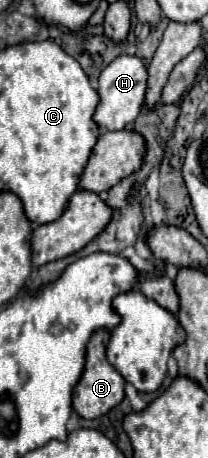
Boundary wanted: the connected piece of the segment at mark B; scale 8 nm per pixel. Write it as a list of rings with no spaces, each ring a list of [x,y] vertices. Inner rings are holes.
[[[96,330],[90,340],[88,340],[88,348],[86,348],[86,366],[84,366],[84,374],[74,390],[72,396],[72,406],[74,410],[82,416],[82,418],[98,418],[104,416],[108,410],[112,410],[114,406],[118,406],[124,398],[124,378],[116,372],[116,368],[112,368],[112,364],[106,360],[106,346],[110,342],[110,330]]]

